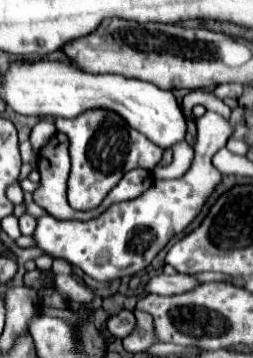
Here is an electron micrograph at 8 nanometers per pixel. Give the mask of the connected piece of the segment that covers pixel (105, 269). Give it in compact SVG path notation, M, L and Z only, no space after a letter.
M207 111L197 119L197 141L193 145L195 157L183 177L155 181L143 195L131 201L115 203L103 211L103 215L91 221L59 221L51 215L39 217L33 233L37 247L53 257L77 265L85 275L97 281L113 281L117 277L135 275L137 271L145 269L175 235L187 229L187 225L201 213L217 185L221 185L223 177L213 167L211 157L227 143L231 133L233 127L225 117Z

